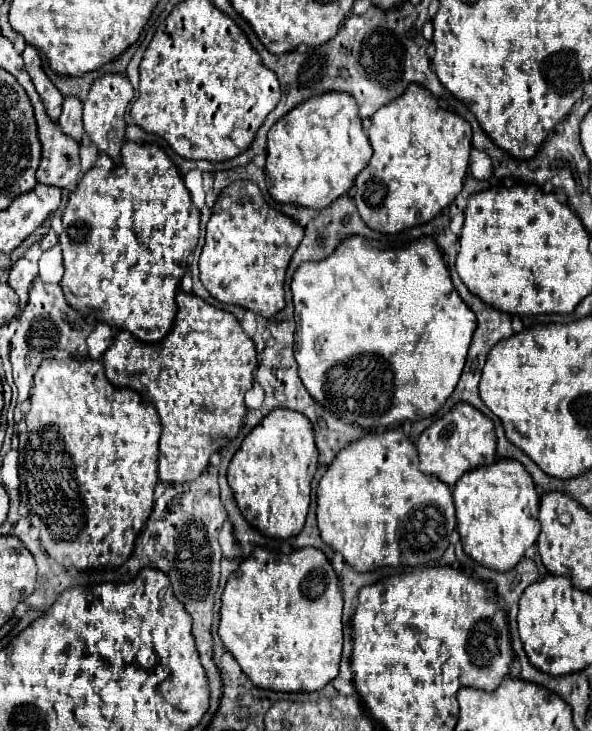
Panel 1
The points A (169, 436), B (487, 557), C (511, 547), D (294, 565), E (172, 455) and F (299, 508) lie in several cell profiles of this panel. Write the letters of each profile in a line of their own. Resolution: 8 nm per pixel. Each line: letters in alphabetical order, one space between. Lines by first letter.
A E
B C
D
F

